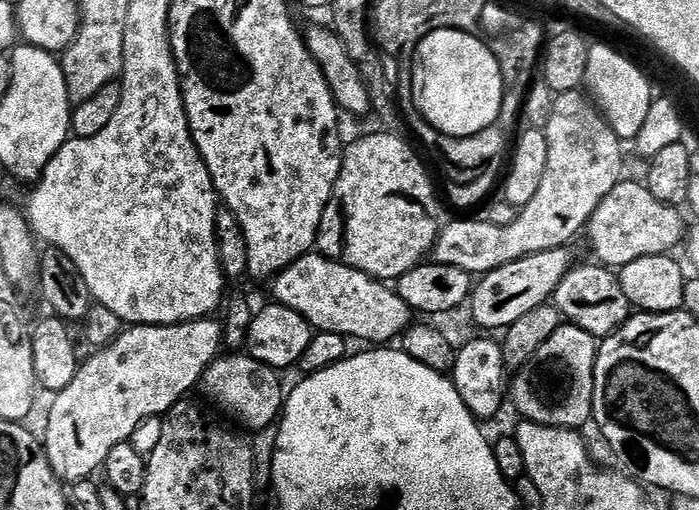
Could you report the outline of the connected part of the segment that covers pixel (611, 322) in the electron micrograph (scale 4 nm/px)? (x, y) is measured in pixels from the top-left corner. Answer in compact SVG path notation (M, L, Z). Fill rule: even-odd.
M592 264L573 267L560 283L552 303L571 325L582 328L602 340L604 336L610 333L613 335L627 325L634 304L624 282L611 267Z

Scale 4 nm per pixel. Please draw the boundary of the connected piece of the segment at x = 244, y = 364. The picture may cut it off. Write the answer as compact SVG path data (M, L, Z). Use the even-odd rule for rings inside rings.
M251 354L244 356L227 356L221 355L210 365L202 381L202 388L208 391L208 396L212 400L217 400L230 415L236 420L241 420L245 424L243 427L248 428L268 428L279 421L286 403L286 387L280 381L281 373L268 364L263 364L261 360L255 360Z

